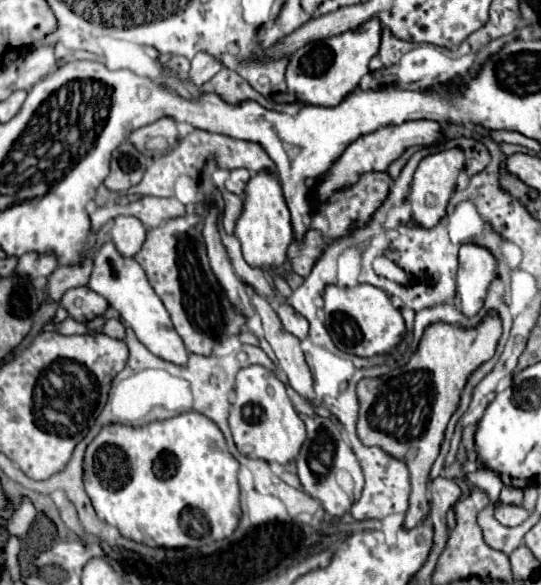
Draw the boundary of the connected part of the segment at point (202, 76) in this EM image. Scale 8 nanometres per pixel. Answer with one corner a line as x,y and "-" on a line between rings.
200,51
194,59
192,59
192,69
190,69
190,79
196,85
206,83
208,79
212,79
212,75
216,75
224,65
210,53

